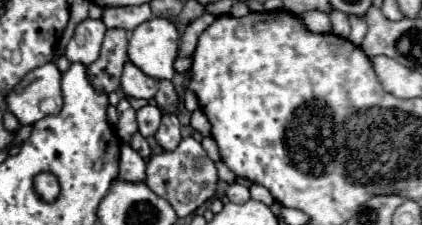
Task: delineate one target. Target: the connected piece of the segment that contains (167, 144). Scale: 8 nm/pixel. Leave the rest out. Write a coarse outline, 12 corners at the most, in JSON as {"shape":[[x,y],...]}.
{"shape":[[164,114],[158,144],[170,152],[180,144],[176,114]]}

